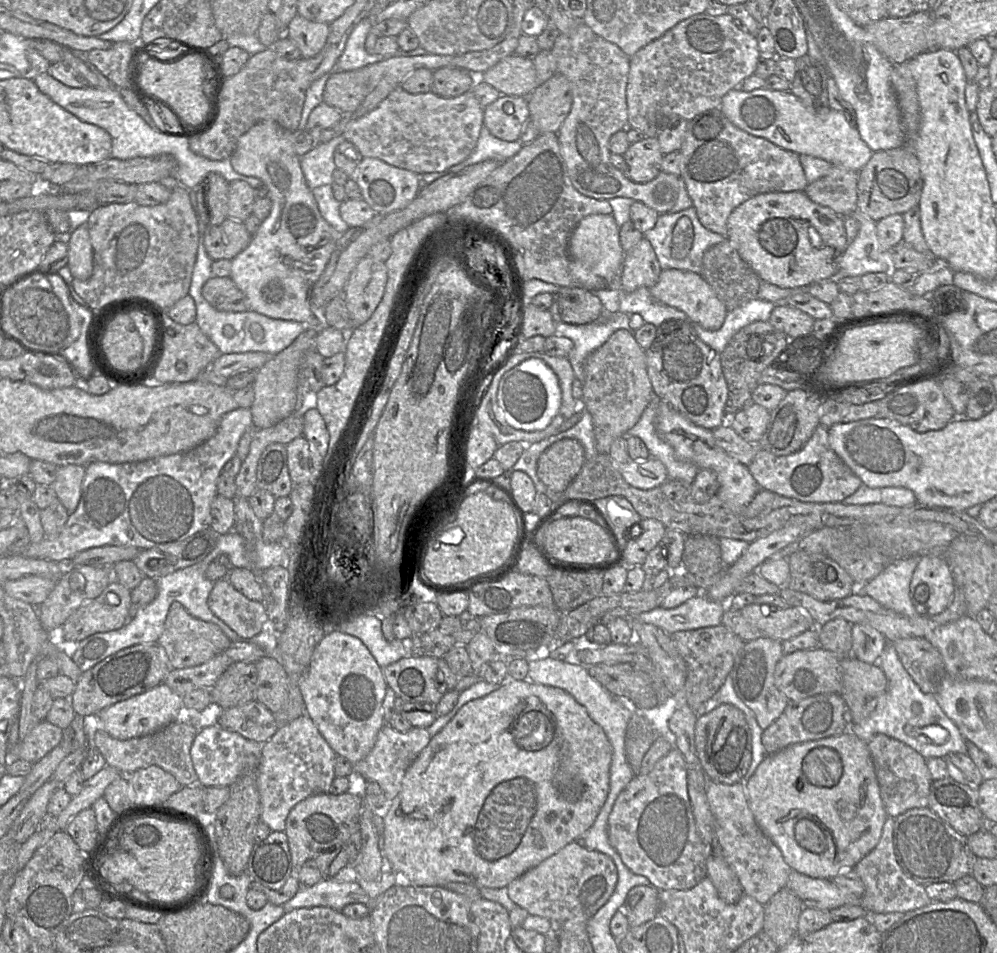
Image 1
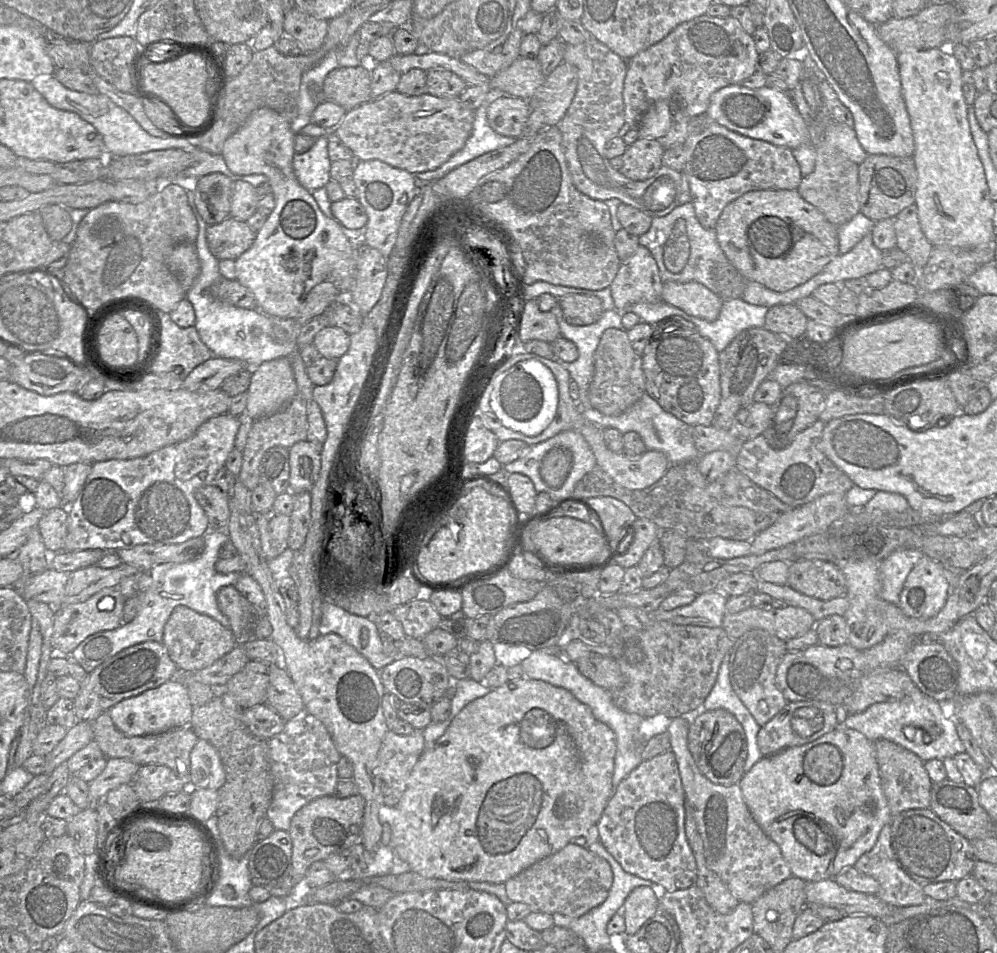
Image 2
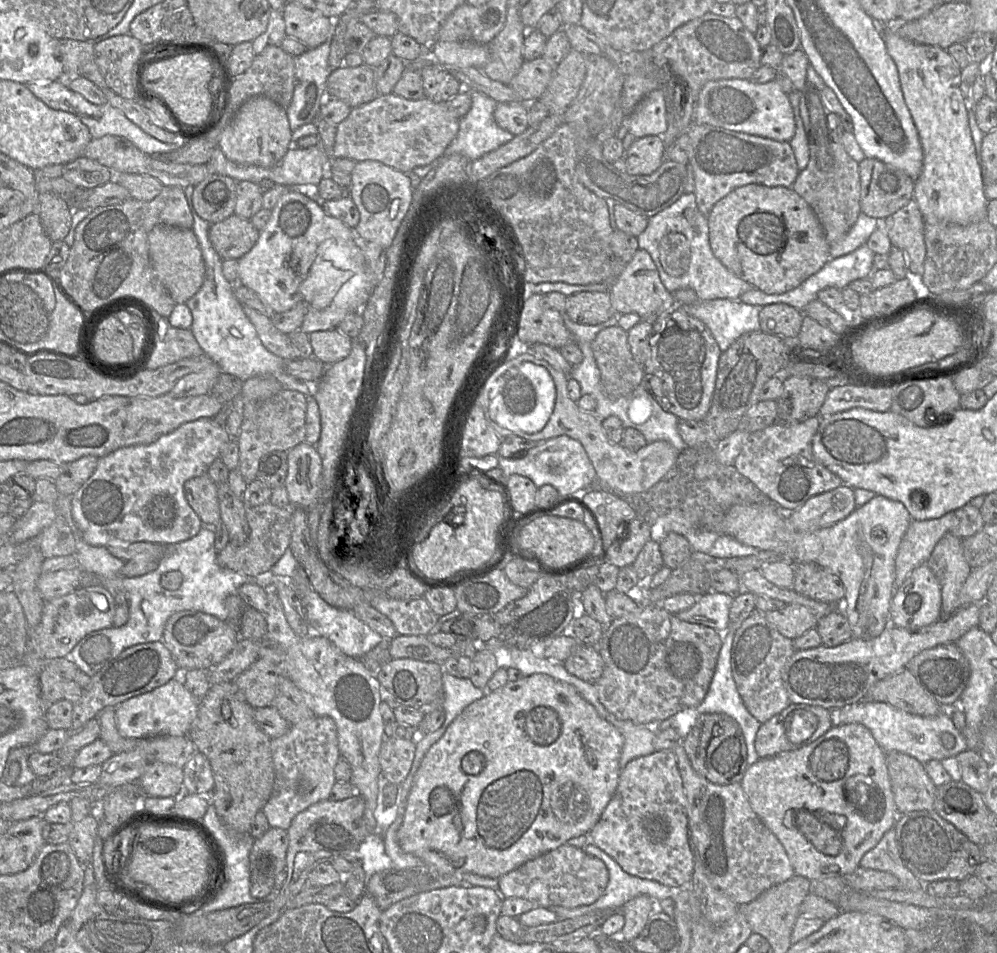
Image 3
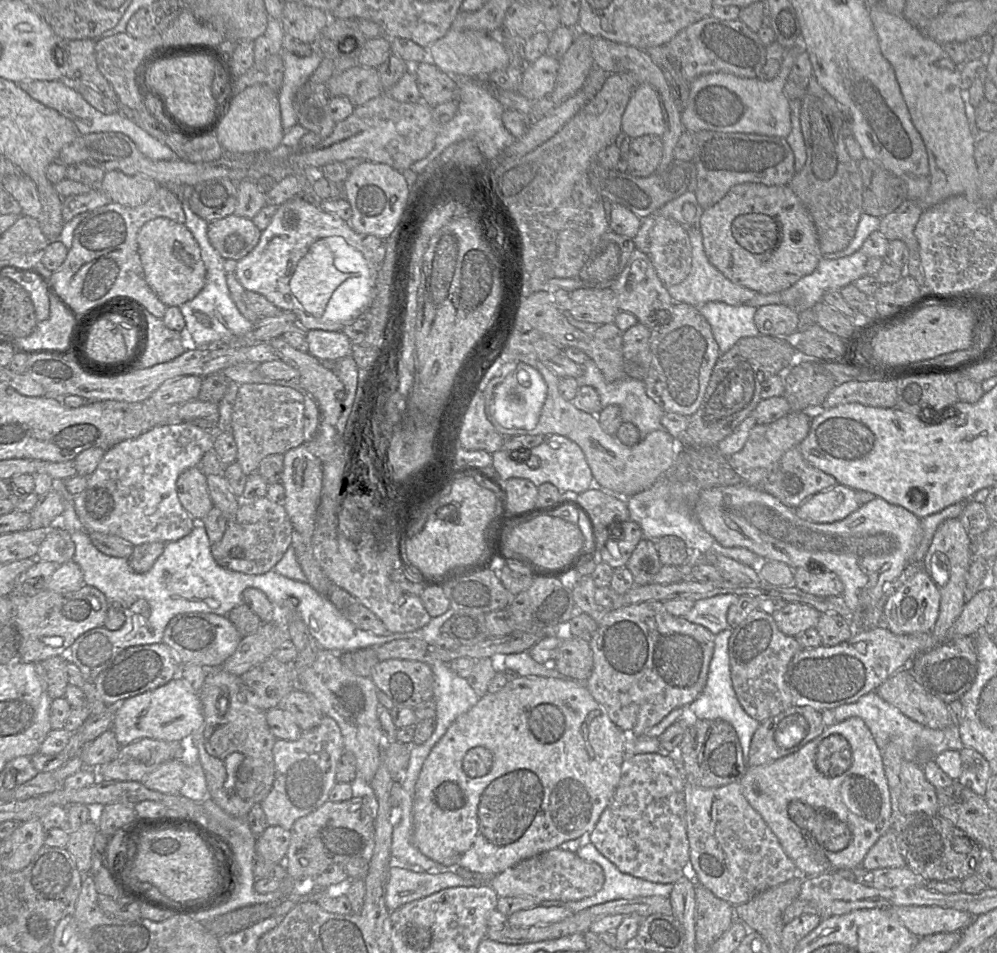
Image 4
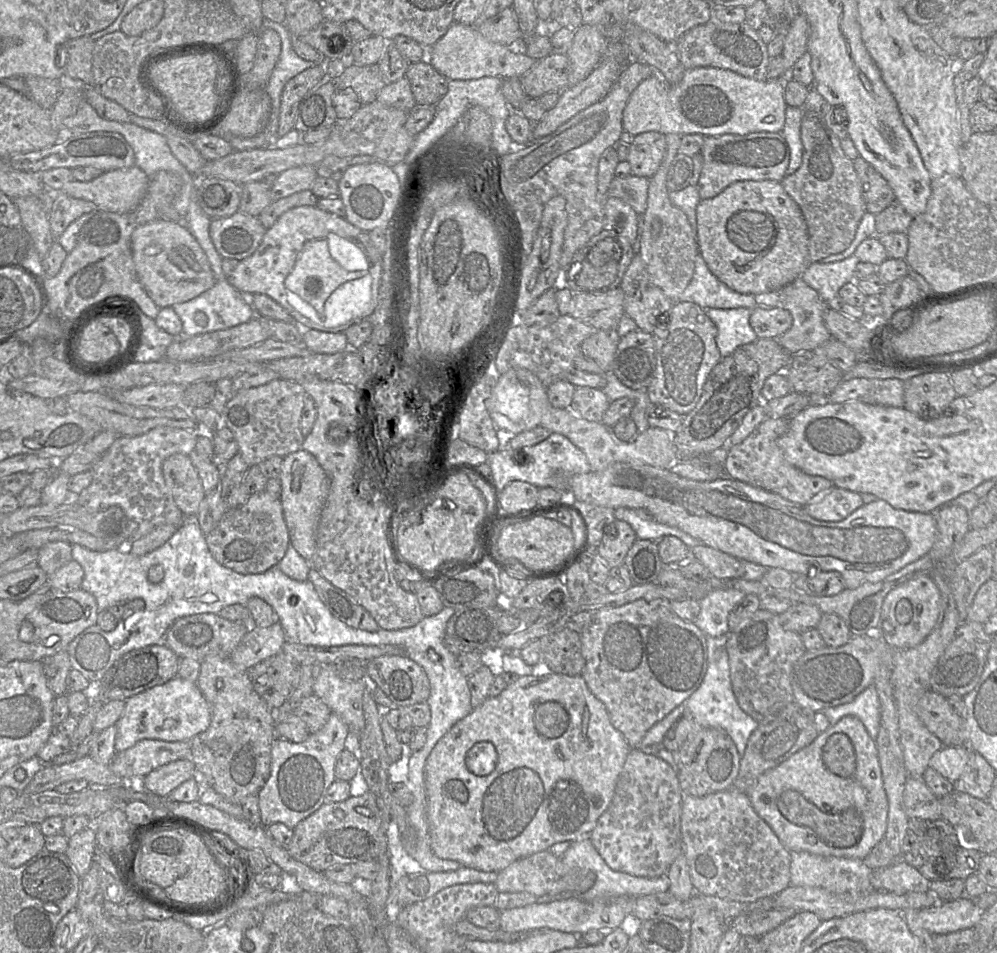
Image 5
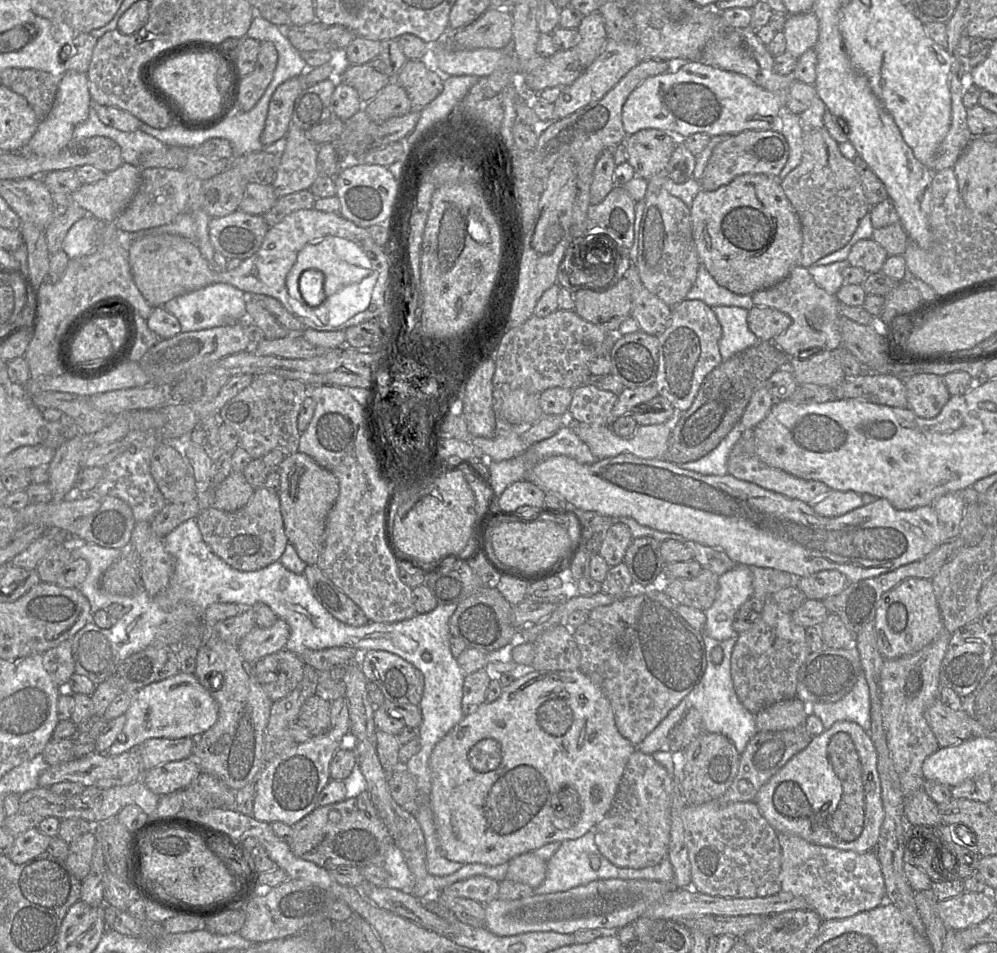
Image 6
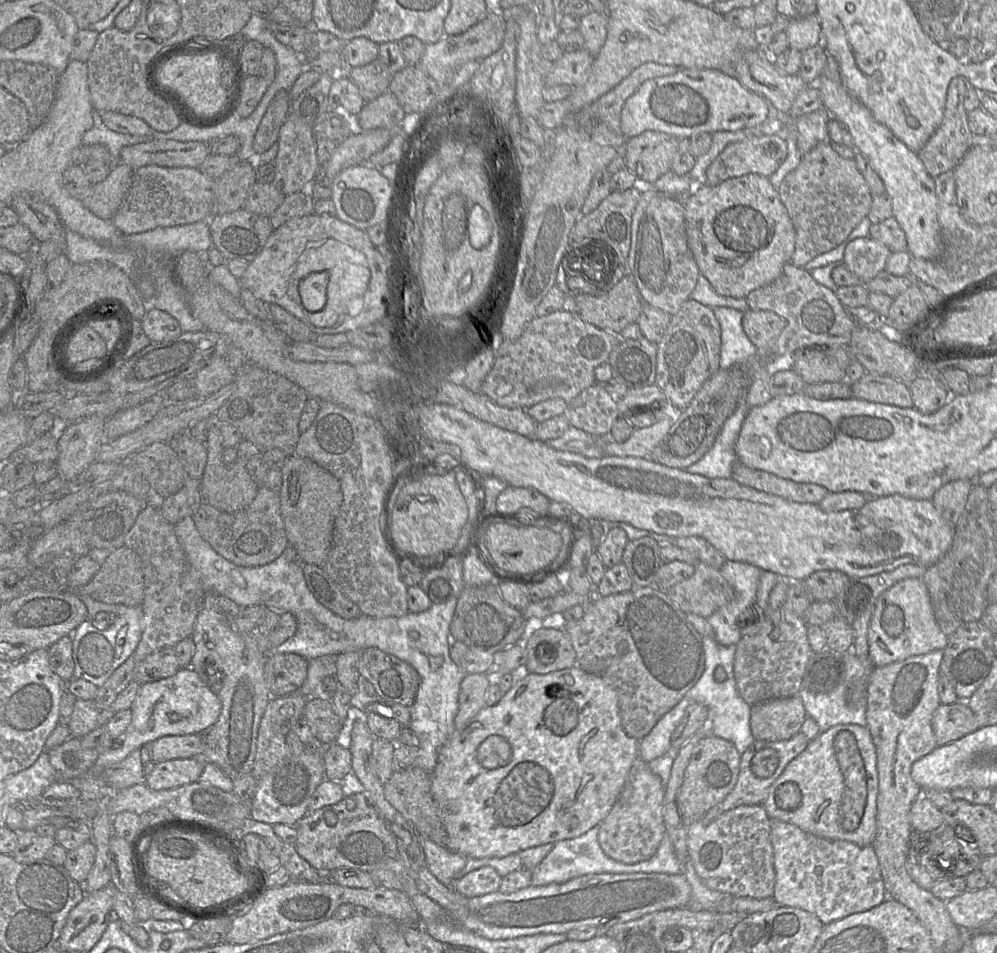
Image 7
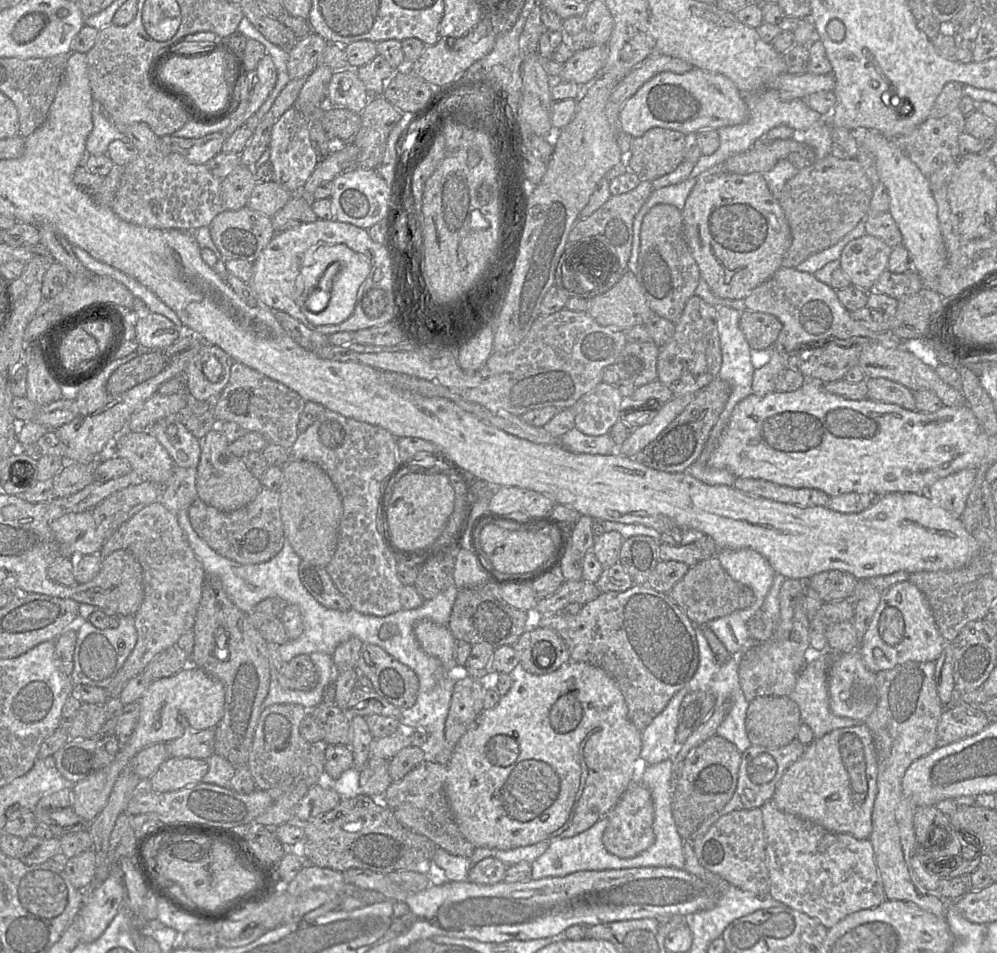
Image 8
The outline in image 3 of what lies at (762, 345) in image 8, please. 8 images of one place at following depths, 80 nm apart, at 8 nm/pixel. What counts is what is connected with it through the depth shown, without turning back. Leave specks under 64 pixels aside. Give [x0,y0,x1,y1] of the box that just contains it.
[759,303,803,340]

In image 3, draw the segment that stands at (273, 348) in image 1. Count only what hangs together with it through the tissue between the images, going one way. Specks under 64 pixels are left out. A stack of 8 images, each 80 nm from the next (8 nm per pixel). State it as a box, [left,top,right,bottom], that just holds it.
[186,206,313,395]

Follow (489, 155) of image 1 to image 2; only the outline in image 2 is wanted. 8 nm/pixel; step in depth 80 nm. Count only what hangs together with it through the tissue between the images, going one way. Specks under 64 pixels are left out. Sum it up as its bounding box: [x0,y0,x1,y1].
[412,104,516,182]

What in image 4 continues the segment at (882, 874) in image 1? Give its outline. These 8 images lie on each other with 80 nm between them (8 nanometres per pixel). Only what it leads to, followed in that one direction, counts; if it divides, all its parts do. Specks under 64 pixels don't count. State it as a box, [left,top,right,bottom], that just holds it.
[861,829,907,870]

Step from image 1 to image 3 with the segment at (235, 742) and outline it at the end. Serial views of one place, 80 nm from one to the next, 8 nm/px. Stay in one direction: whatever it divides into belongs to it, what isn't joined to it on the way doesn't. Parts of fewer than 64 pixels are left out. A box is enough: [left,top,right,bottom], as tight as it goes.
[183,751,214,795]

